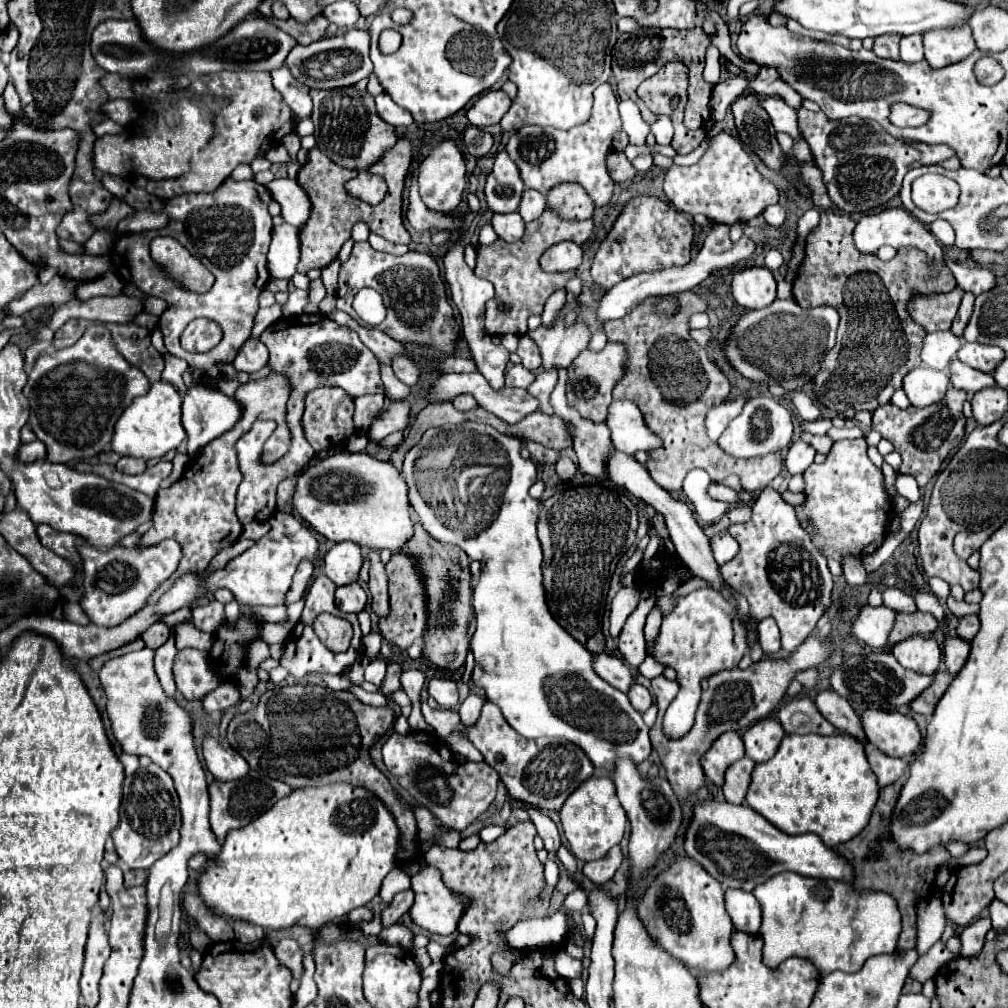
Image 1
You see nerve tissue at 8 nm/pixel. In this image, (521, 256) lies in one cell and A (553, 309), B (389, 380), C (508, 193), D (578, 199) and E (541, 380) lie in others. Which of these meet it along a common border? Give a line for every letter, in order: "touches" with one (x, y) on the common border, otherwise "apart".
A: touches (548, 297)
B: apart
C: apart
D: touches (566, 218)
E: apart

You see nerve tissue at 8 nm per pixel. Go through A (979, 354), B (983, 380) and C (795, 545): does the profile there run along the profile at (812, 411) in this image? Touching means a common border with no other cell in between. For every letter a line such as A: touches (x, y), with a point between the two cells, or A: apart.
A: apart
B: apart
C: apart

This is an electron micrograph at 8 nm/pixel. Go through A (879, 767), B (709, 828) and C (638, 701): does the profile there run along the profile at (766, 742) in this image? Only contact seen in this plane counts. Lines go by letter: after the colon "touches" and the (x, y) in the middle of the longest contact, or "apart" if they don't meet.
A: apart
B: apart
C: apart

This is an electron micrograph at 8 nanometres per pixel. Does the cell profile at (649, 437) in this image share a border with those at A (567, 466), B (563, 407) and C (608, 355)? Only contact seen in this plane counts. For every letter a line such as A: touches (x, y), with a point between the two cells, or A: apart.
A: apart
B: touches (610, 434)
C: touches (606, 410)

